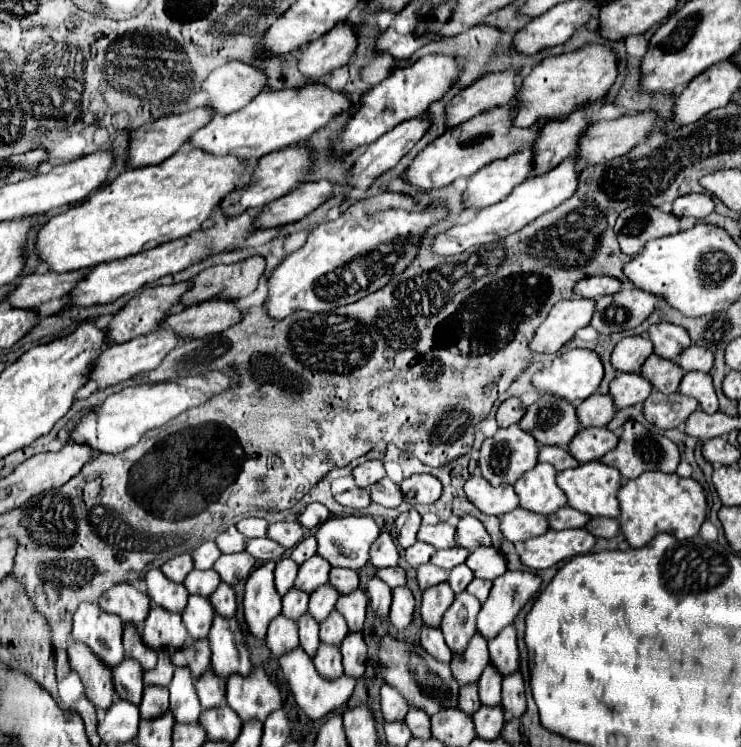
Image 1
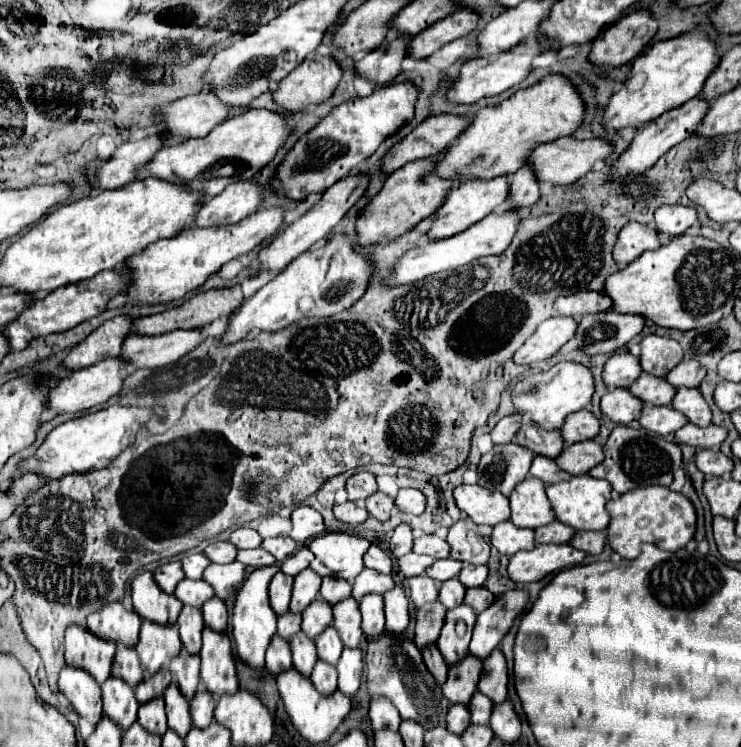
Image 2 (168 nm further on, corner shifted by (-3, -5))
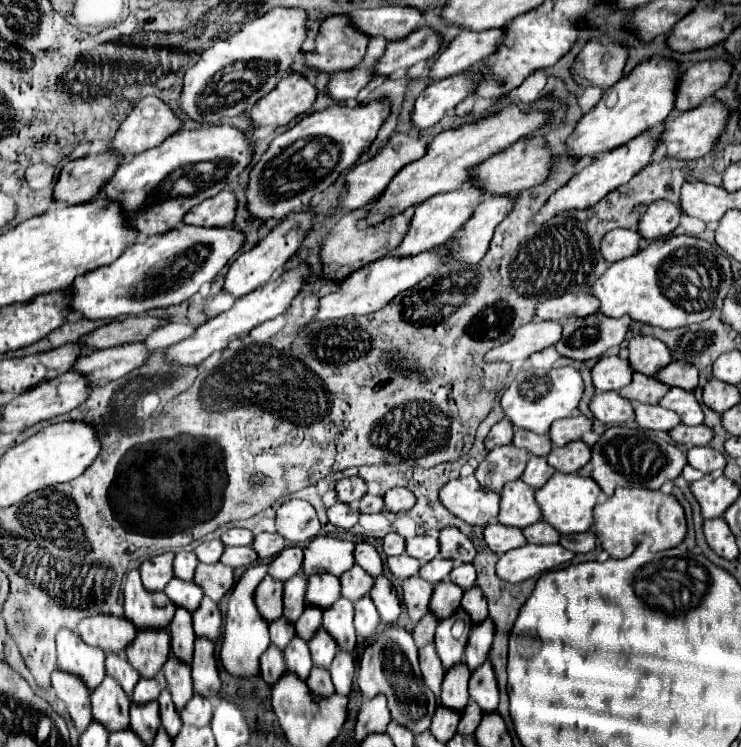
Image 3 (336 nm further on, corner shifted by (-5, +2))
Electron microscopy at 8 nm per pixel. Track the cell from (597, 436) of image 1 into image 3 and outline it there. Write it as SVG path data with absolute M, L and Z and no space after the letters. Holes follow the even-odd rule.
M582 440L568 442L564 448L554 448L548 454L548 464L554 466L558 472L578 472L592 456L592 450Z

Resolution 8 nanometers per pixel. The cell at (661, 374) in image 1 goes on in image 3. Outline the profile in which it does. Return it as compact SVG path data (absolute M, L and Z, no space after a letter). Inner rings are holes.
M634 372L634 378L632 378L632 384L618 390L620 396L632 400L632 402L642 402L642 404L658 404L660 398L668 392L670 388L660 382L658 378L654 376L646 376L642 372Z

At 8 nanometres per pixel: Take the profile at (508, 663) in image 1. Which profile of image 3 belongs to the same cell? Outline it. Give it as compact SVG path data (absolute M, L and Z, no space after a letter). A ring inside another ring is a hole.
M486 660L470 676L470 698L482 708L482 712L494 712L498 708L500 690L494 666Z

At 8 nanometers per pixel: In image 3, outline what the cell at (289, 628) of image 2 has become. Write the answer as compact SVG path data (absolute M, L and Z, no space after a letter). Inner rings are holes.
M284 616L278 618L278 620L274 620L274 622L270 624L270 640L272 640L272 644L278 646L280 650L284 650L284 646L294 638L294 634L296 634L294 624L288 622Z

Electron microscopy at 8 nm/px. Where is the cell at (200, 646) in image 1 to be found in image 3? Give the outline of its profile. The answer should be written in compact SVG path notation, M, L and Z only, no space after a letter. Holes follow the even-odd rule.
M174 654L168 658L164 664L164 676L172 694L172 700L178 710L186 706L186 702L194 696L194 686L192 686L192 668L190 664L178 660Z

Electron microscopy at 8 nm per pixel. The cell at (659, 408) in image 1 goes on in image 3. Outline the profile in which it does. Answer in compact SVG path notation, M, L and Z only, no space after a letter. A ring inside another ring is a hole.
M634 404L636 422L646 430L672 430L680 424L680 416L660 404Z

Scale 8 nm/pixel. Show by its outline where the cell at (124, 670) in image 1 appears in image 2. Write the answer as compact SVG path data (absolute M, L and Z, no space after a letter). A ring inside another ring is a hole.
M110 677L102 685L102 711L124 731L136 721L138 703L134 699L134 691L118 677Z

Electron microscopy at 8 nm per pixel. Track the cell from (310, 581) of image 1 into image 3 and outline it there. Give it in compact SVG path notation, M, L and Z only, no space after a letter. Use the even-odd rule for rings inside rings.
M298 572L284 582L284 616L290 622L296 622L306 608L306 586L308 576L304 572Z

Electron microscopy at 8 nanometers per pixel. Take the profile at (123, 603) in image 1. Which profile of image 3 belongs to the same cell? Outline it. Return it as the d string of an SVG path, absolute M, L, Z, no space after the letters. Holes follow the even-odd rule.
M94 614L84 618L76 632L90 646L100 646L106 652L122 652L136 636L136 626L124 616Z

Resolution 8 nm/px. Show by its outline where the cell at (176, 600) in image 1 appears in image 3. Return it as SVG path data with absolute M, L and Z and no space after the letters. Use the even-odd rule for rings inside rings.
M130 570L124 584L124 616L140 626L168 626L176 606L164 592L150 592L142 586L140 572Z

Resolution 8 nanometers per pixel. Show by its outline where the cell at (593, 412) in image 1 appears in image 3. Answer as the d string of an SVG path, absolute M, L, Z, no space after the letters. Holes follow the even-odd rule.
M576 414L570 418L560 418L550 428L550 438L554 446L566 446L572 440L580 440L584 432L592 430L592 420L584 414Z

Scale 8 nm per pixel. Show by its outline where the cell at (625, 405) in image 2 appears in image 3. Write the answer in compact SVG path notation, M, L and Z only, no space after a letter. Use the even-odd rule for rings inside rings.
M598 392L590 402L592 414L604 424L624 424L634 418L634 406L618 392Z

